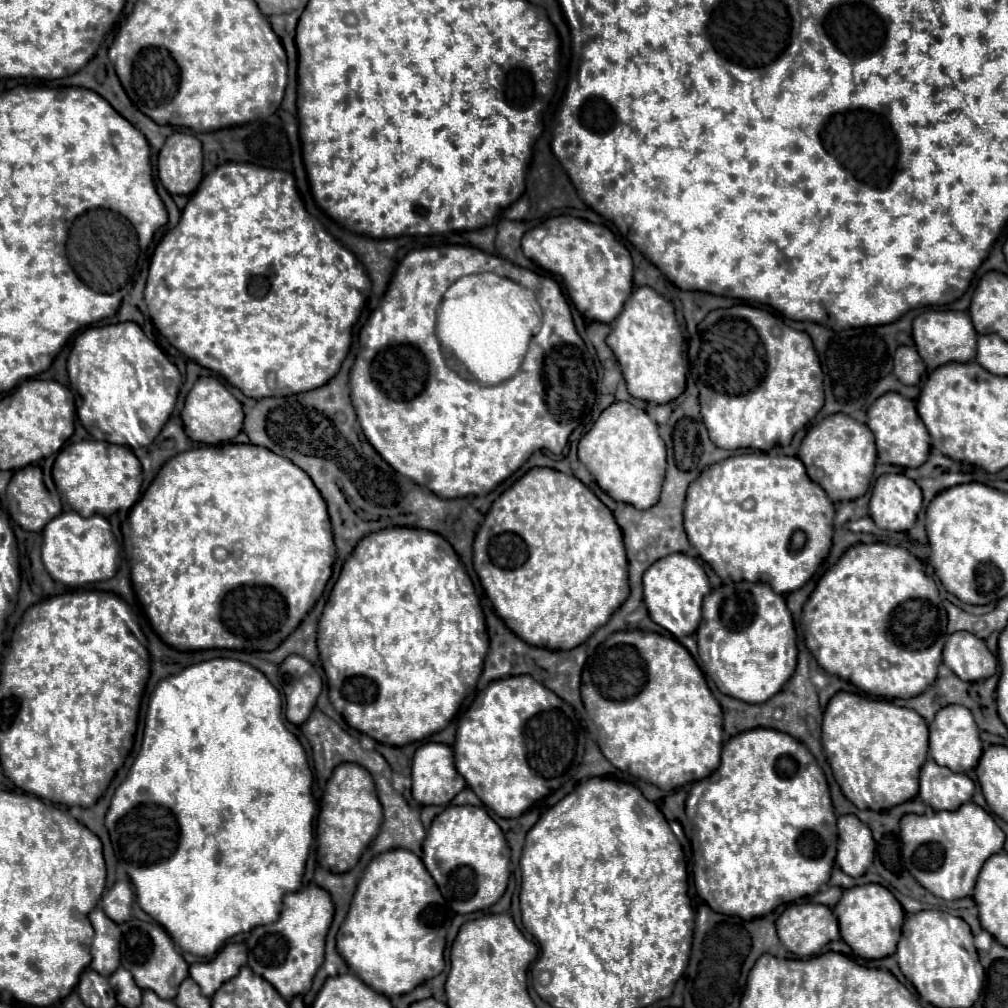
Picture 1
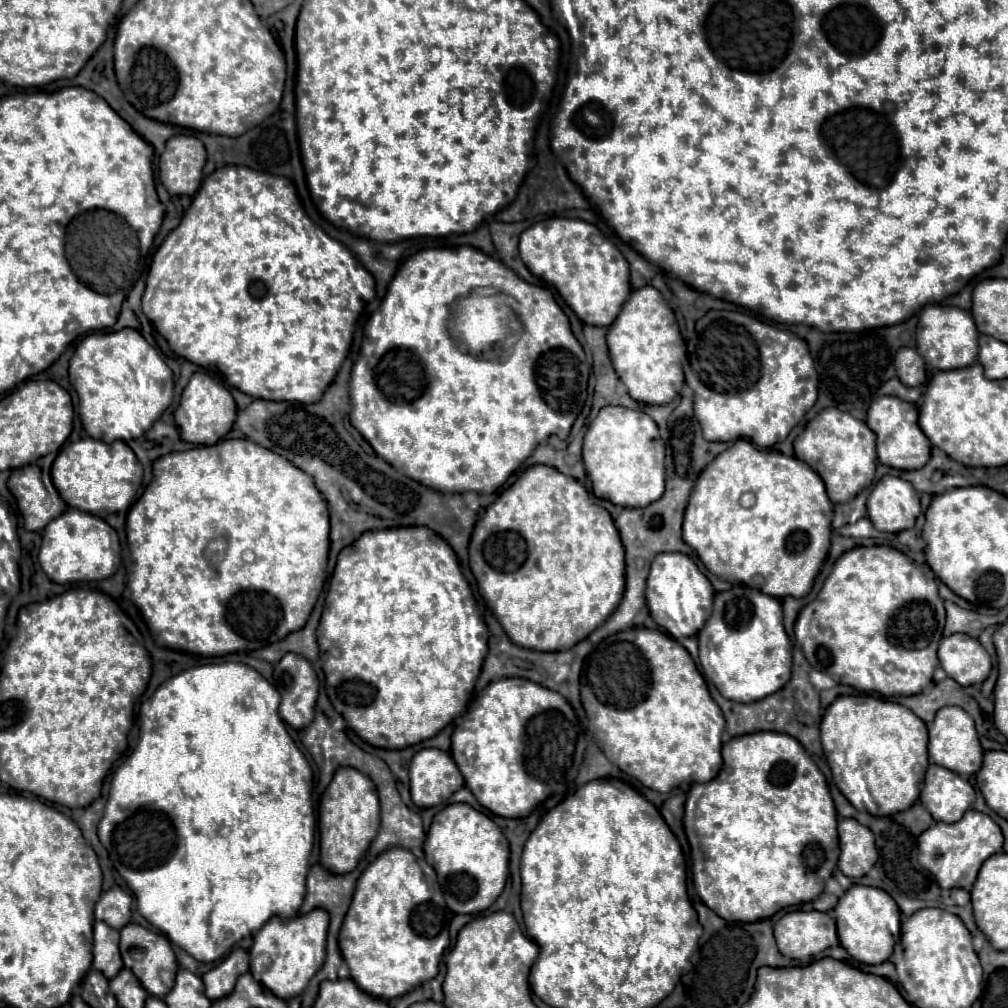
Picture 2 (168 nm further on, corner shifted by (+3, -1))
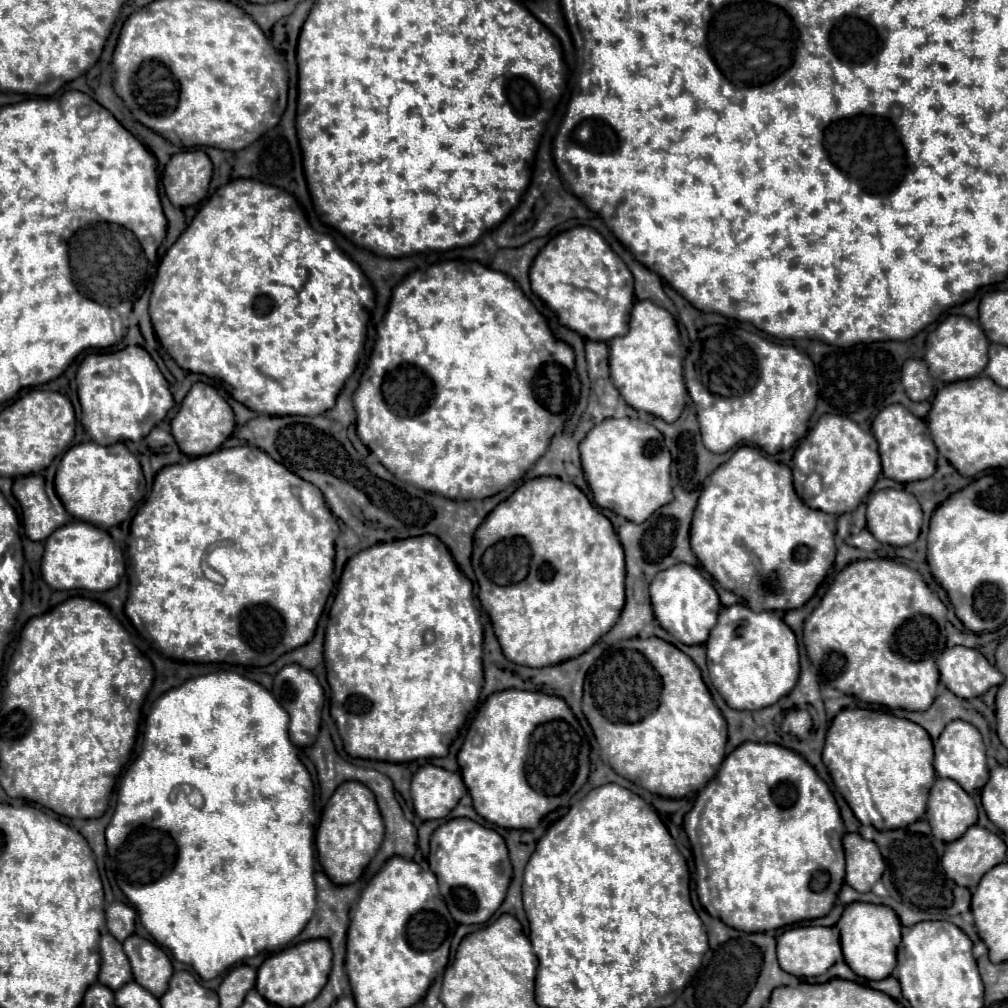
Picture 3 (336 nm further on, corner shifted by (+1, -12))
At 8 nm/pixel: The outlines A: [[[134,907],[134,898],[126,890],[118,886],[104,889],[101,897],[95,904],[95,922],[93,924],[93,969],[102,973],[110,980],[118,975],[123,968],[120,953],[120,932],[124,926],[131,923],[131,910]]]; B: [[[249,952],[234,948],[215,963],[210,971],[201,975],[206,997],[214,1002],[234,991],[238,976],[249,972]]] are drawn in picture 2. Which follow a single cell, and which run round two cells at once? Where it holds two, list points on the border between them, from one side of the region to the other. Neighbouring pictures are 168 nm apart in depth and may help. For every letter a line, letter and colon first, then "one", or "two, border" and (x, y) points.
A: two, border (95, 920), (104, 920), (118, 932)
B: one

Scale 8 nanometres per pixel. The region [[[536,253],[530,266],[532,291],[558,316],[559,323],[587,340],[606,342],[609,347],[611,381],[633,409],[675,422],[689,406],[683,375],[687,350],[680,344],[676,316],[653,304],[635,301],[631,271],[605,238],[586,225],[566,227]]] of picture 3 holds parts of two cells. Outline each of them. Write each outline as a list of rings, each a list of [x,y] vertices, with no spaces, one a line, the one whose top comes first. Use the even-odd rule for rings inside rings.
[[[584,224],[565,229],[566,232],[562,229],[536,253],[529,271],[532,291],[555,312],[560,324],[575,330],[586,341],[597,340],[608,343],[611,338],[624,336],[628,332],[630,313],[635,303],[635,279],[632,278],[631,271],[595,229]]]
[[[651,300],[635,301],[630,313],[628,332],[609,340],[609,370],[611,381],[633,409],[652,414],[667,423],[675,422],[689,406],[689,393],[683,375],[687,350],[680,344],[676,316],[653,304]]]

